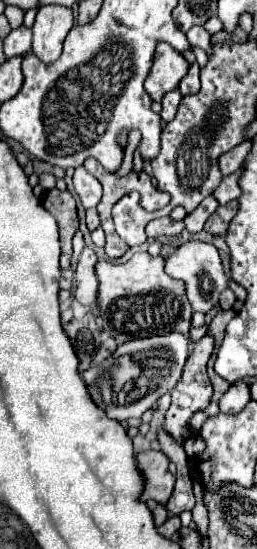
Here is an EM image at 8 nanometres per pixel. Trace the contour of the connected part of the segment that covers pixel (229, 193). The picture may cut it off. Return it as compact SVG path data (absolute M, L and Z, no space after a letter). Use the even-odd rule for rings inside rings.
M236 171L236 173L232 173L232 175L226 175L226 177L222 179L222 183L214 189L212 195L214 195L214 199L216 199L220 205L224 205L224 203L240 197L238 179L240 179L240 171Z

